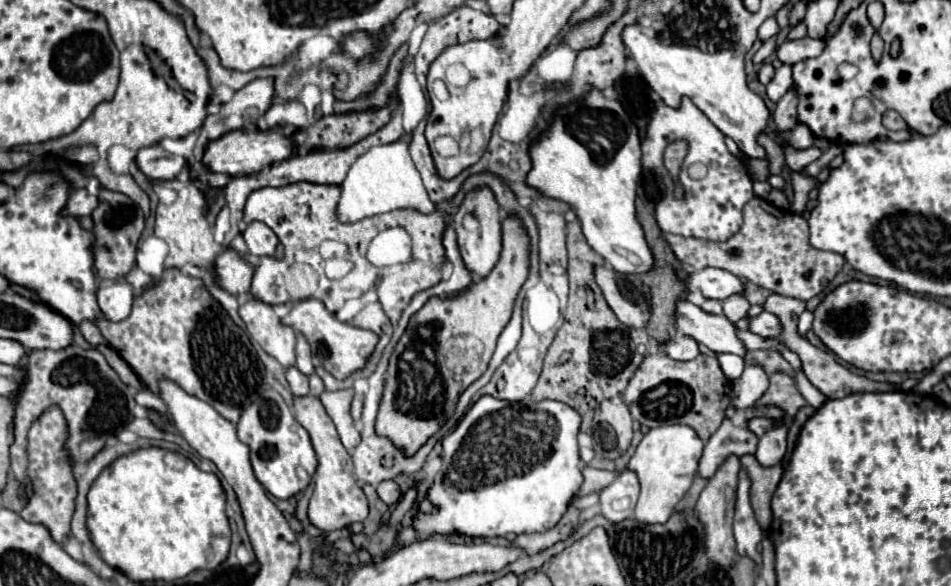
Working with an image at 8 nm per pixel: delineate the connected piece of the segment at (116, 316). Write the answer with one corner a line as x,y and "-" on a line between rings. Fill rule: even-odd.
123,281
103,283
97,289
97,303
109,321
121,321
131,313
133,287

